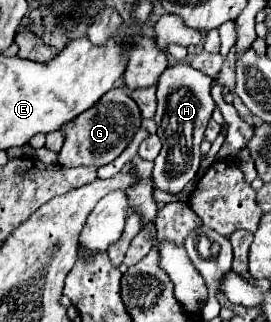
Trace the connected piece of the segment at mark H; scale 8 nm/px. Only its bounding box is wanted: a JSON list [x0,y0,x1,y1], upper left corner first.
[153,63,215,195]

